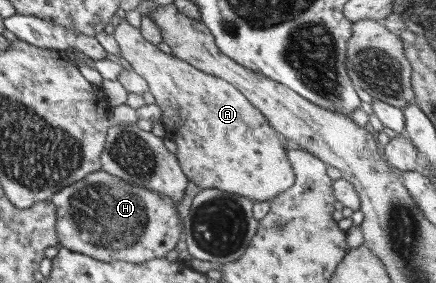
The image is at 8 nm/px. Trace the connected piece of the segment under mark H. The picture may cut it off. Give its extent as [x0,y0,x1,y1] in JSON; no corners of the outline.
[49,170,182,264]

